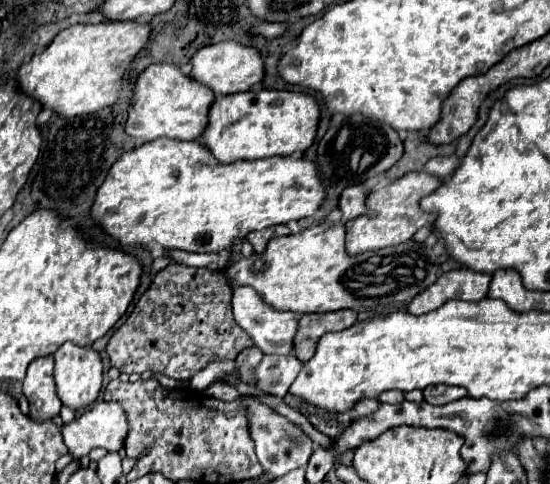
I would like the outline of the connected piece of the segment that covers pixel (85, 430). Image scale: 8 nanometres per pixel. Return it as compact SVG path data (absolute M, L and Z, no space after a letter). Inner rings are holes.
M102 401L102 403L94 403L80 417L76 417L72 423L64 425L62 433L64 433L64 443L70 451L70 455L80 459L80 457L88 455L94 447L104 447L106 451L120 451L128 437L128 429L130 429L130 425L128 425L122 405L114 403L114 401L110 401L110 403Z

